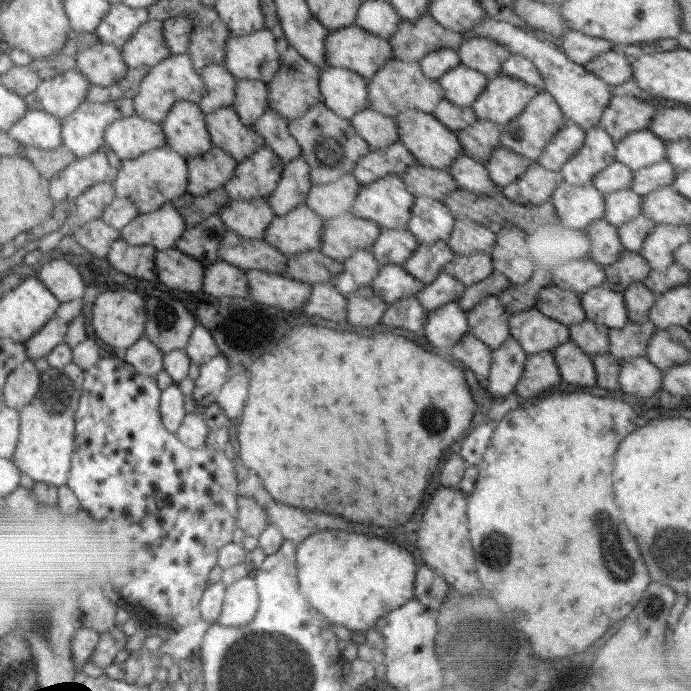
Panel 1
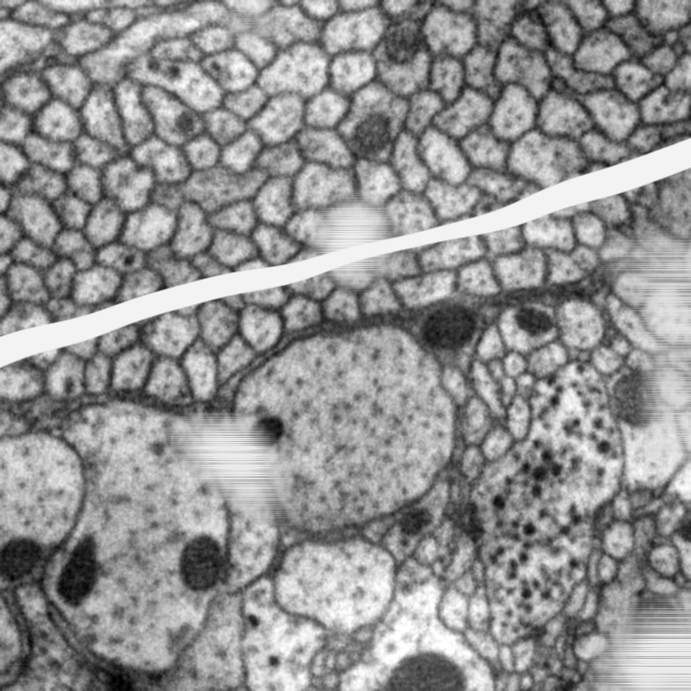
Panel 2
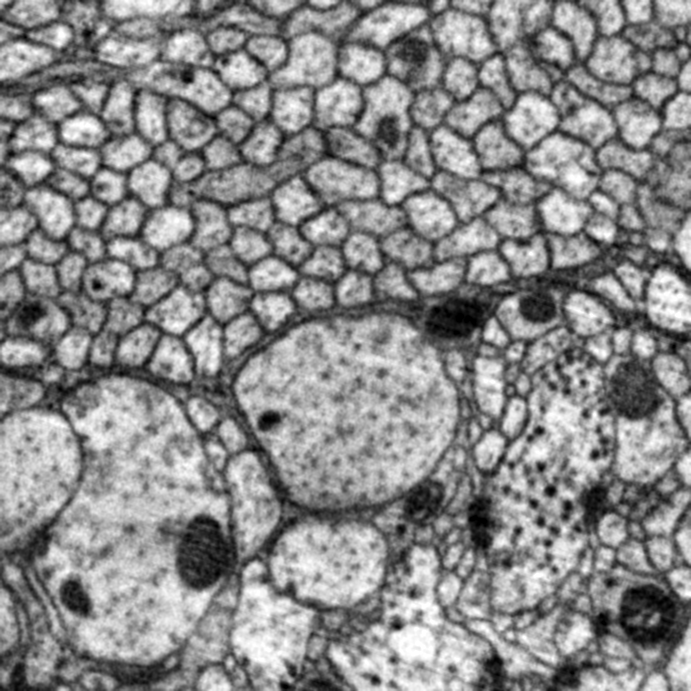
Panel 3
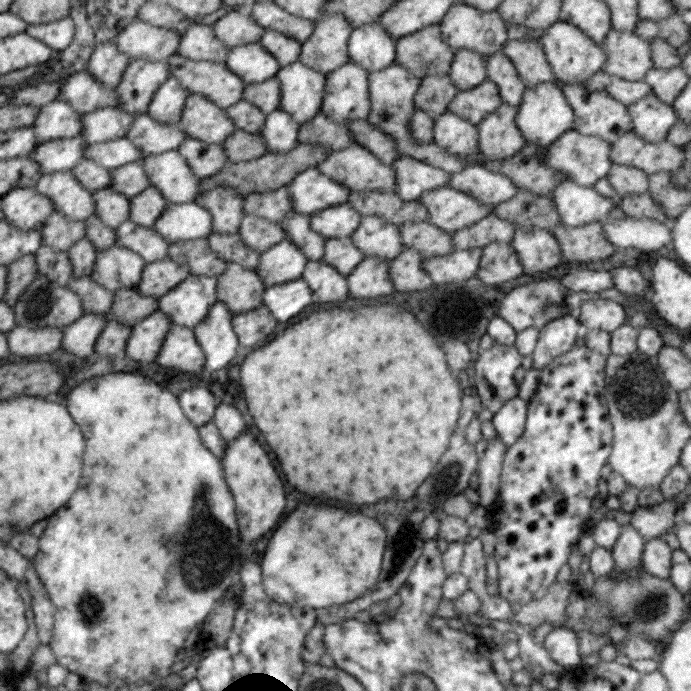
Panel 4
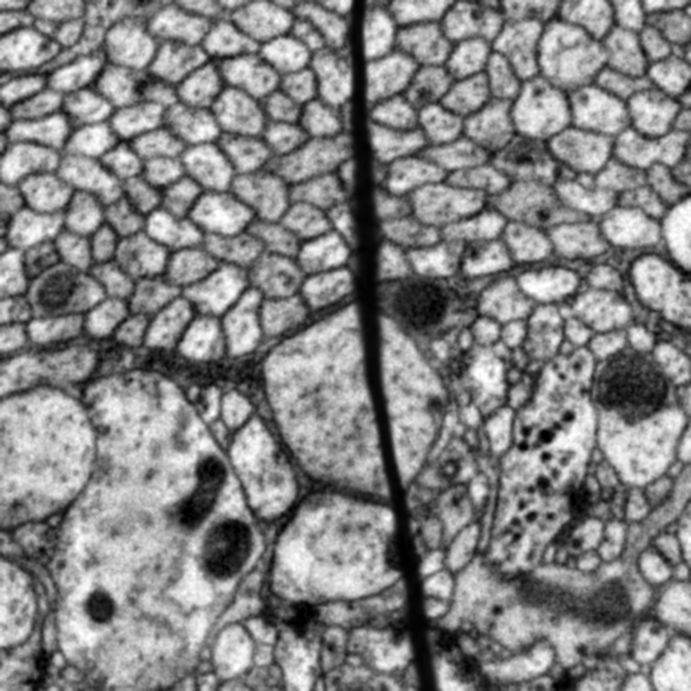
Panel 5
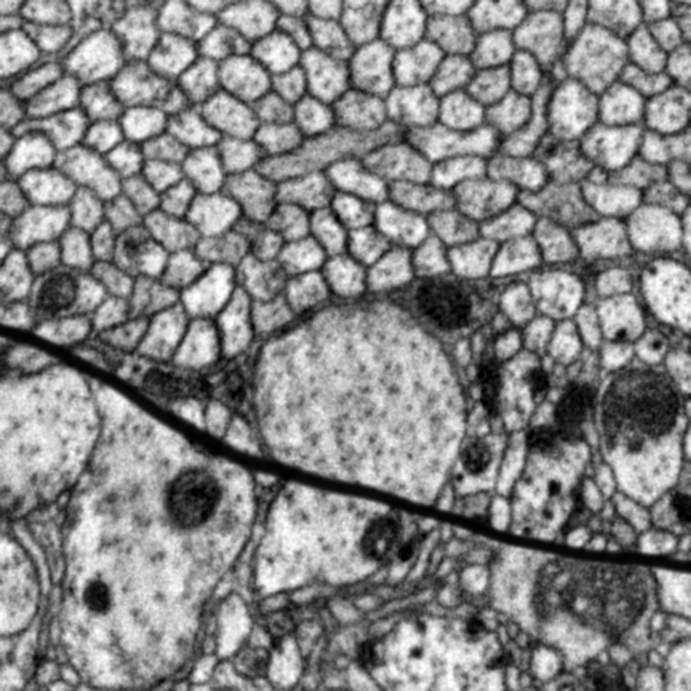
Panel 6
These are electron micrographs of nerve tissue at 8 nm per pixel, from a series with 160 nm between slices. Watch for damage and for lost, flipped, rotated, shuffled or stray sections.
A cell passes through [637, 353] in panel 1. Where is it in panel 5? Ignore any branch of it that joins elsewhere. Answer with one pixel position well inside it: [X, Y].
[119, 286]

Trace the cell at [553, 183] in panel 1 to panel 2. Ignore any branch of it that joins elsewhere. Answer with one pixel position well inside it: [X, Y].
[172, 166]

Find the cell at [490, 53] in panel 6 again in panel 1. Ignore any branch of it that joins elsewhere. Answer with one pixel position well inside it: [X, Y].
[251, 100]

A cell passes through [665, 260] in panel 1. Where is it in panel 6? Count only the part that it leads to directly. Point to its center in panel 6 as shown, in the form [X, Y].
[90, 169]

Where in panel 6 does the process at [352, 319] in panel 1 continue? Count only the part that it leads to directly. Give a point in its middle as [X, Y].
[396, 268]

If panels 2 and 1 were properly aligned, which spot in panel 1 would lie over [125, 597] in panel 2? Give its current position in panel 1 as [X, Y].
[568, 588]

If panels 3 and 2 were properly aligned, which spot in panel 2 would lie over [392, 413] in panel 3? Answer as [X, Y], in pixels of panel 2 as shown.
[394, 418]

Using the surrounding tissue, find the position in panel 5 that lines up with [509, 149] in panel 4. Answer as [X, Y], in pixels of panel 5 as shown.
[491, 151]

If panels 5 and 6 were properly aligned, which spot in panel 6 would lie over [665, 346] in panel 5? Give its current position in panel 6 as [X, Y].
[671, 358]

